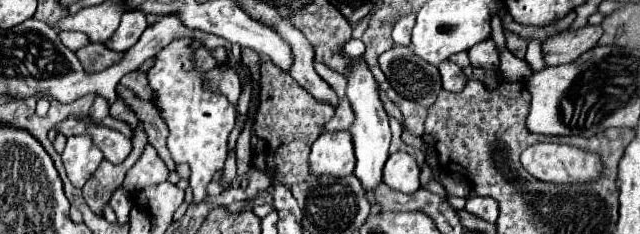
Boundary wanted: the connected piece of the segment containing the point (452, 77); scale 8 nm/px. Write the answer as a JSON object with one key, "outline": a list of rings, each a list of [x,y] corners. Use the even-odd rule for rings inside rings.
{"outline":[[[449,59],[439,65],[439,73],[441,73],[441,79],[443,79],[443,89],[447,89],[447,91],[461,91],[467,83],[463,69]]]}

